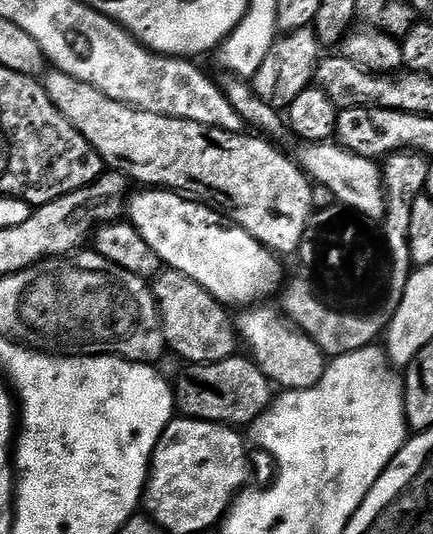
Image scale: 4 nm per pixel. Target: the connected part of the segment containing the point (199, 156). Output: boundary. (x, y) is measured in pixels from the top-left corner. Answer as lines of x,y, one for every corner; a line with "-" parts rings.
56,70
46,71
43,83
63,118
91,142
110,169
122,172
130,181
138,180
138,185
176,190
208,202
274,254
285,257
300,253
305,231
315,215
314,185
296,159
288,160
276,143
257,134
228,132
132,108

